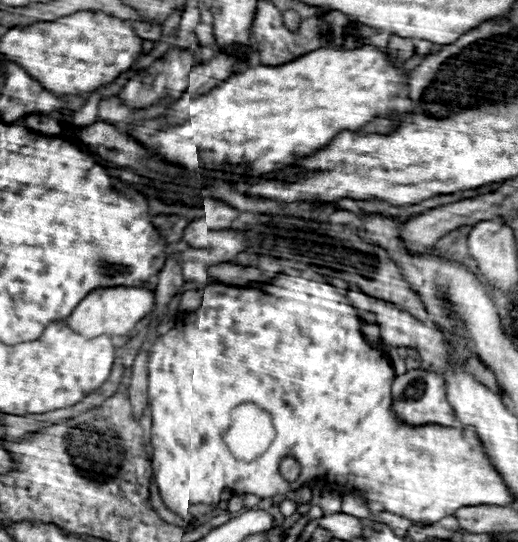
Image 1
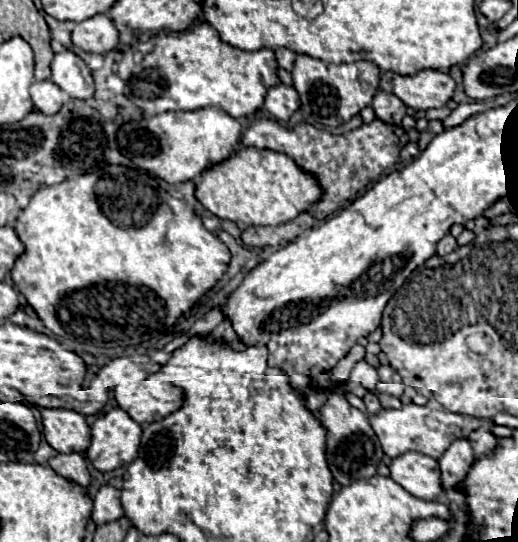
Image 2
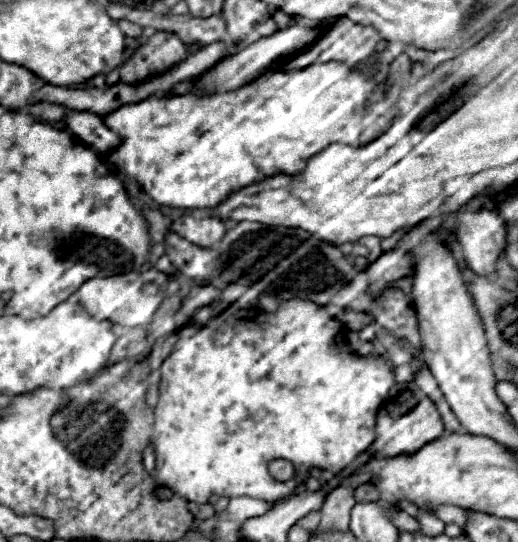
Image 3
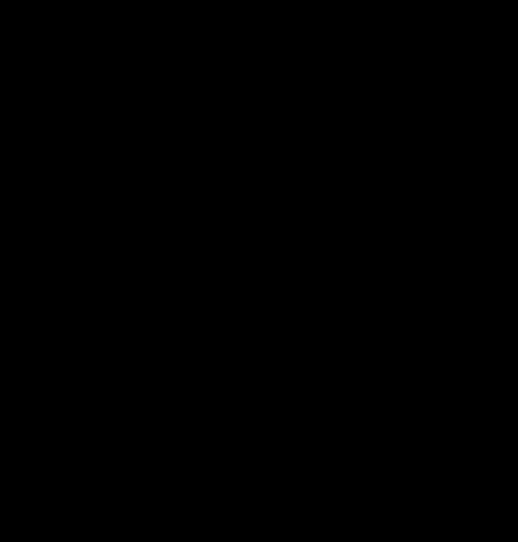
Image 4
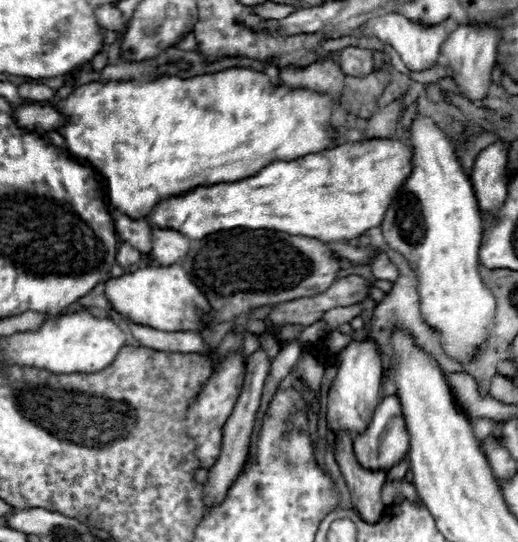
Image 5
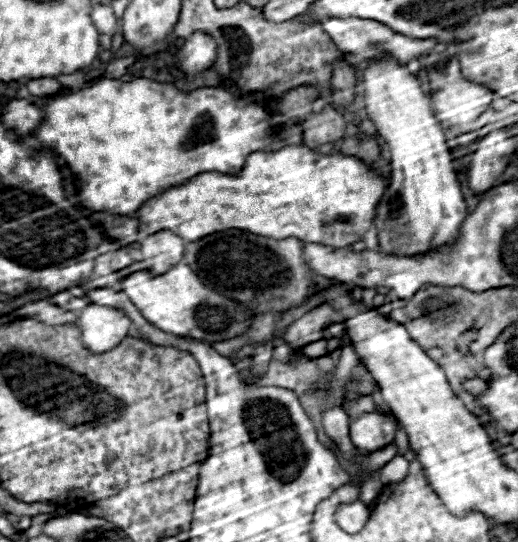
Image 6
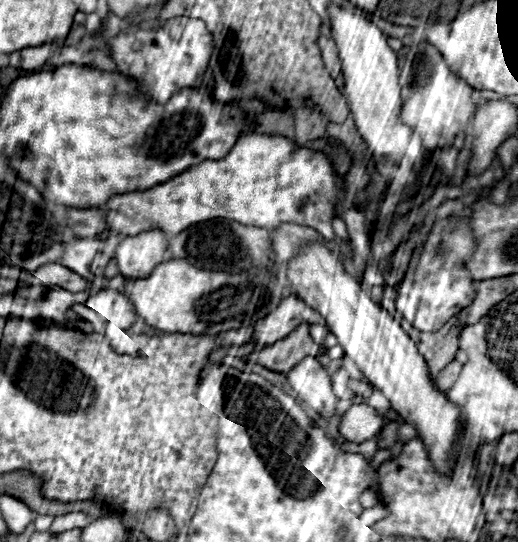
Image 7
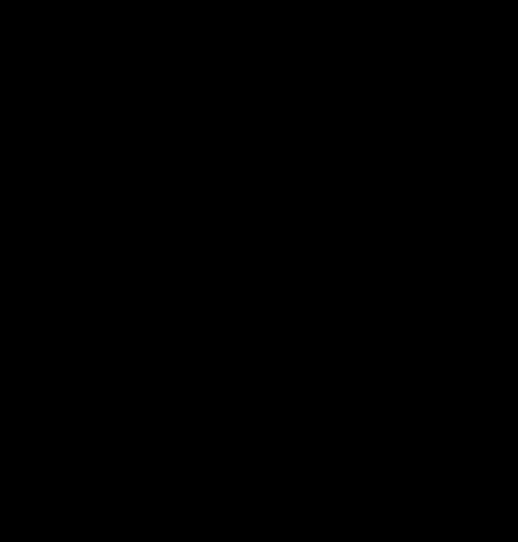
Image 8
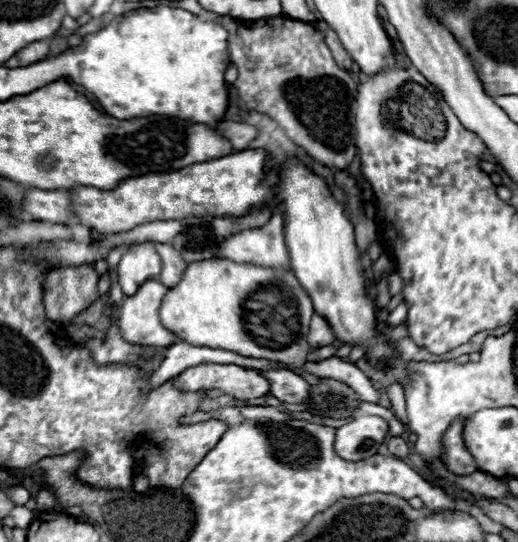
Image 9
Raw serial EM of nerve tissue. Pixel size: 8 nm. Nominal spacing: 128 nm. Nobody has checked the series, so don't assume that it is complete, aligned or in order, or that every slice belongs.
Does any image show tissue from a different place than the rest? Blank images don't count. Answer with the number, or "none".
2

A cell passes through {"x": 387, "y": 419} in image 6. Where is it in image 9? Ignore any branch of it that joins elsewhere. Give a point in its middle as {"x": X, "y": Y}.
{"x": 358, "y": 440}

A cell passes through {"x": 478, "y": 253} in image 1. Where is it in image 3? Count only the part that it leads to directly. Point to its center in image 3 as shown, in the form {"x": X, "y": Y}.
{"x": 481, "y": 234}

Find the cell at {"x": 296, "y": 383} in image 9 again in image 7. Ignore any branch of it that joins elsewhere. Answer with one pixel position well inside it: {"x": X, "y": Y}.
{"x": 309, "y": 379}

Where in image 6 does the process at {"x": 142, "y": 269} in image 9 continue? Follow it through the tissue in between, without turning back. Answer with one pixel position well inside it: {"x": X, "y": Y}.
{"x": 164, "y": 250}

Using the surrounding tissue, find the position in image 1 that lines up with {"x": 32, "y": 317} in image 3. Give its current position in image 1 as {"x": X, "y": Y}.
{"x": 41, "y": 333}

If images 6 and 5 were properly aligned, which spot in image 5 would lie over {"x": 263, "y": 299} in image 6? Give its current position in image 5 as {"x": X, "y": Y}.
{"x": 262, "y": 293}

